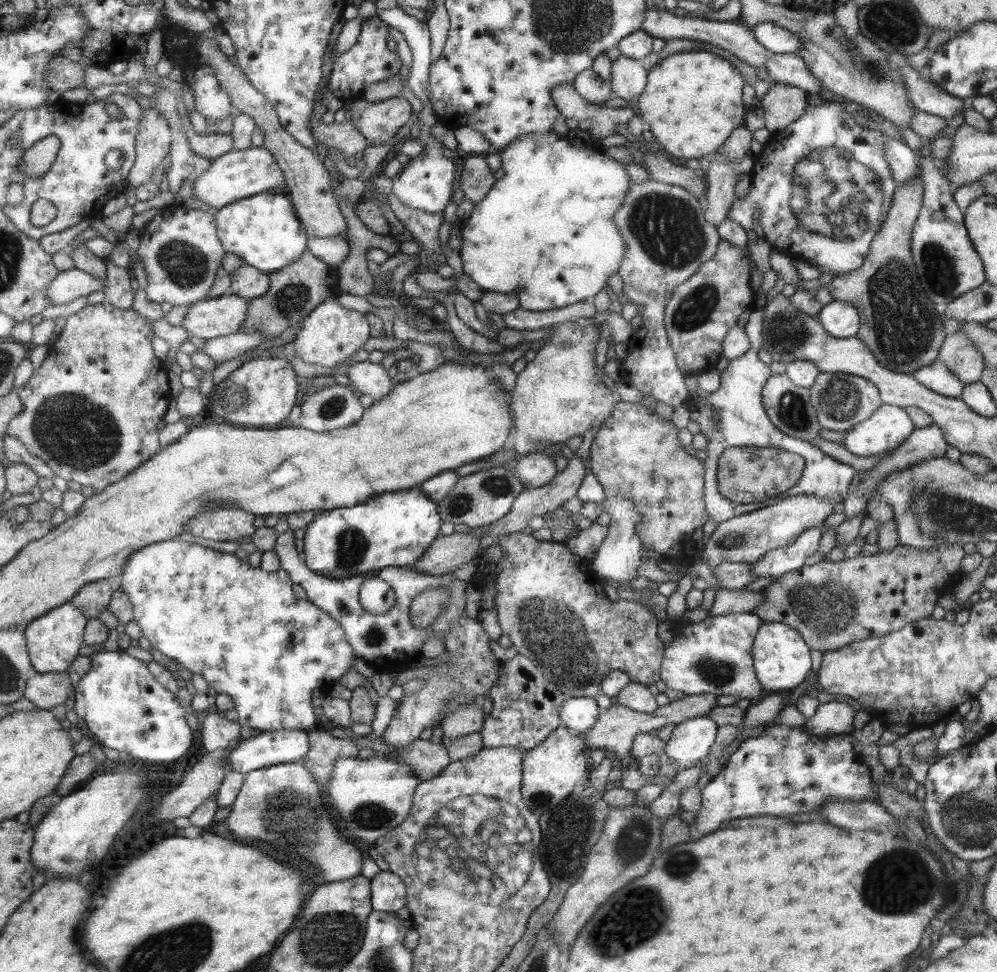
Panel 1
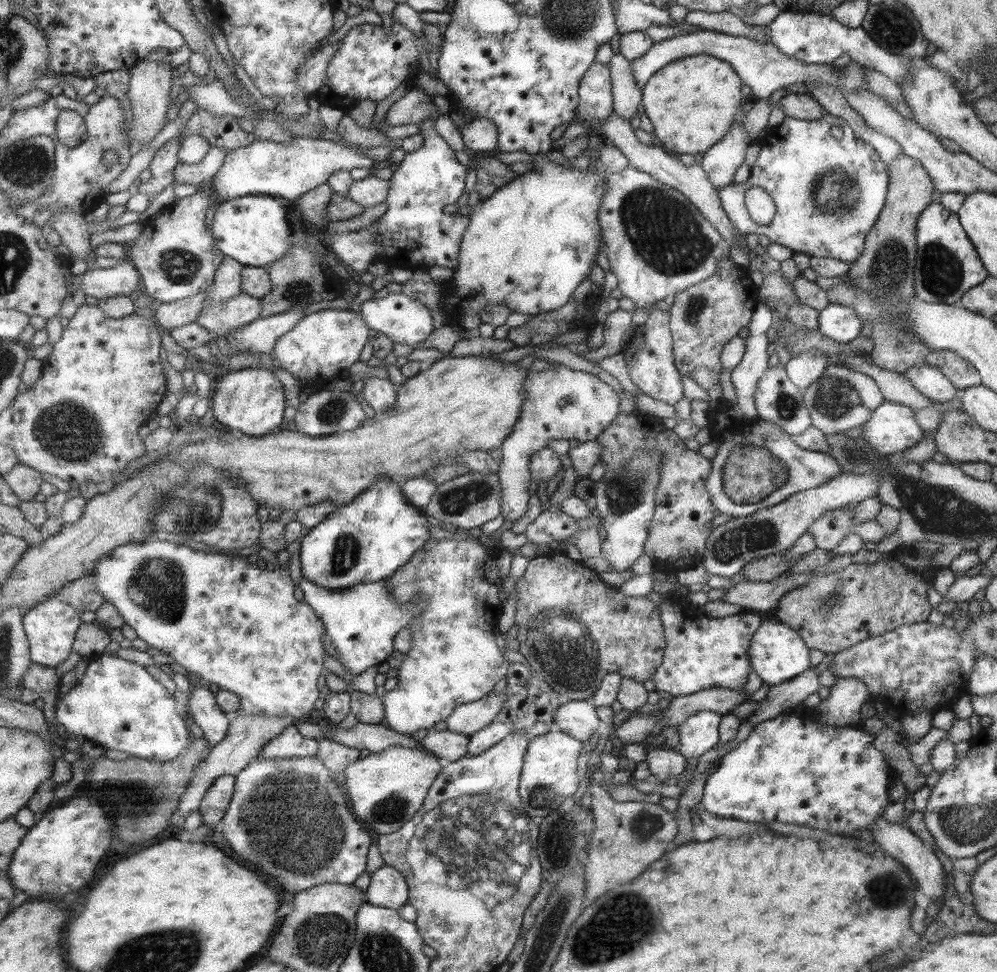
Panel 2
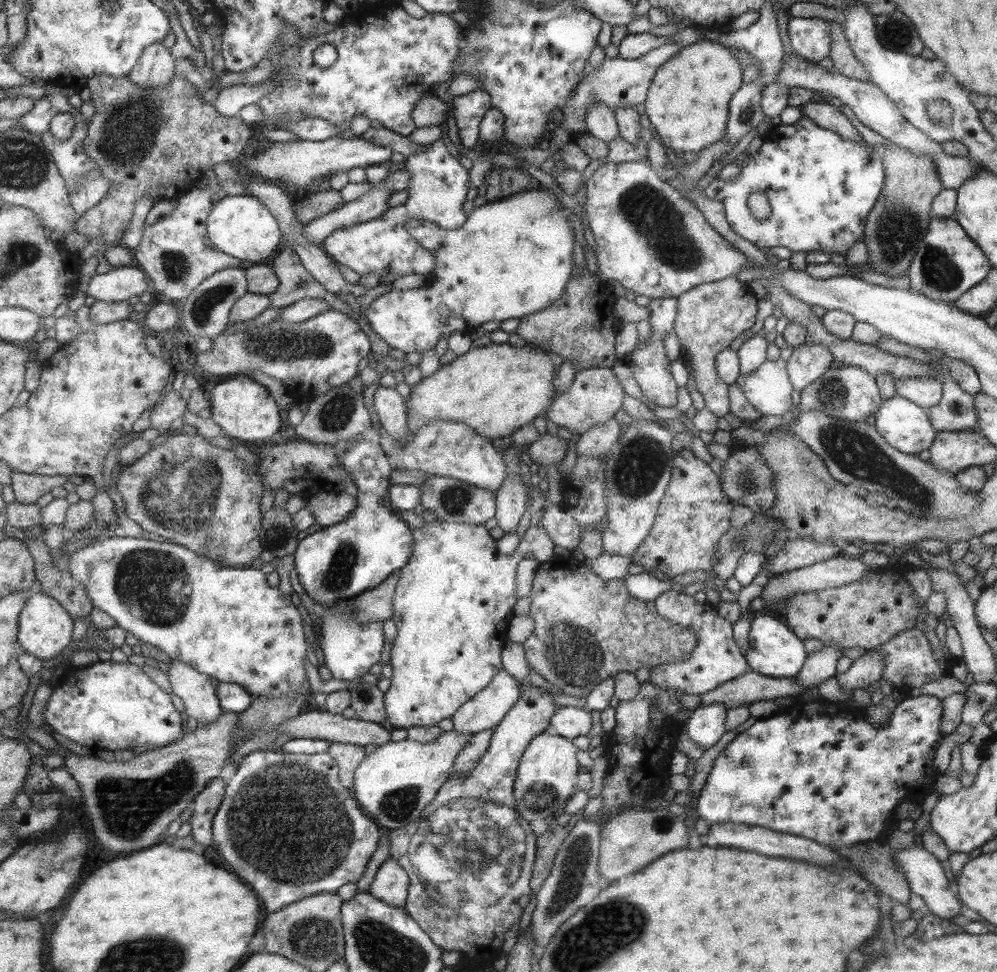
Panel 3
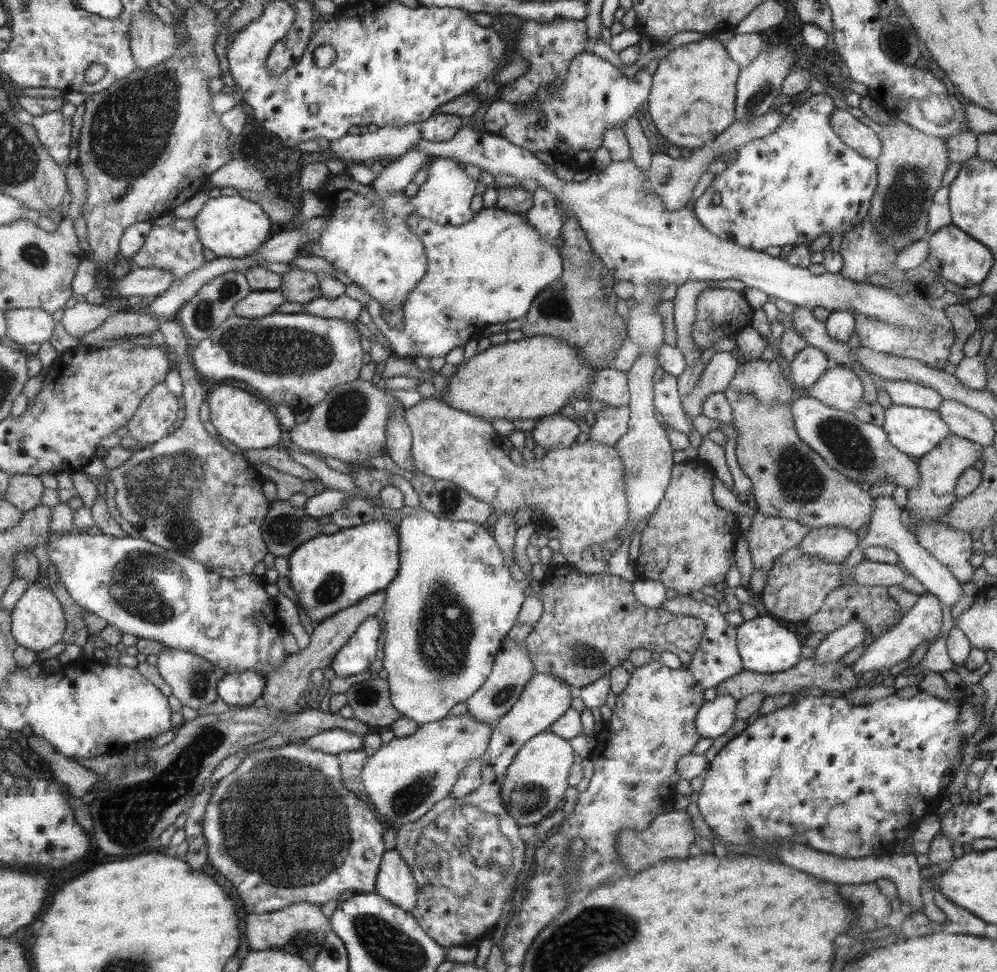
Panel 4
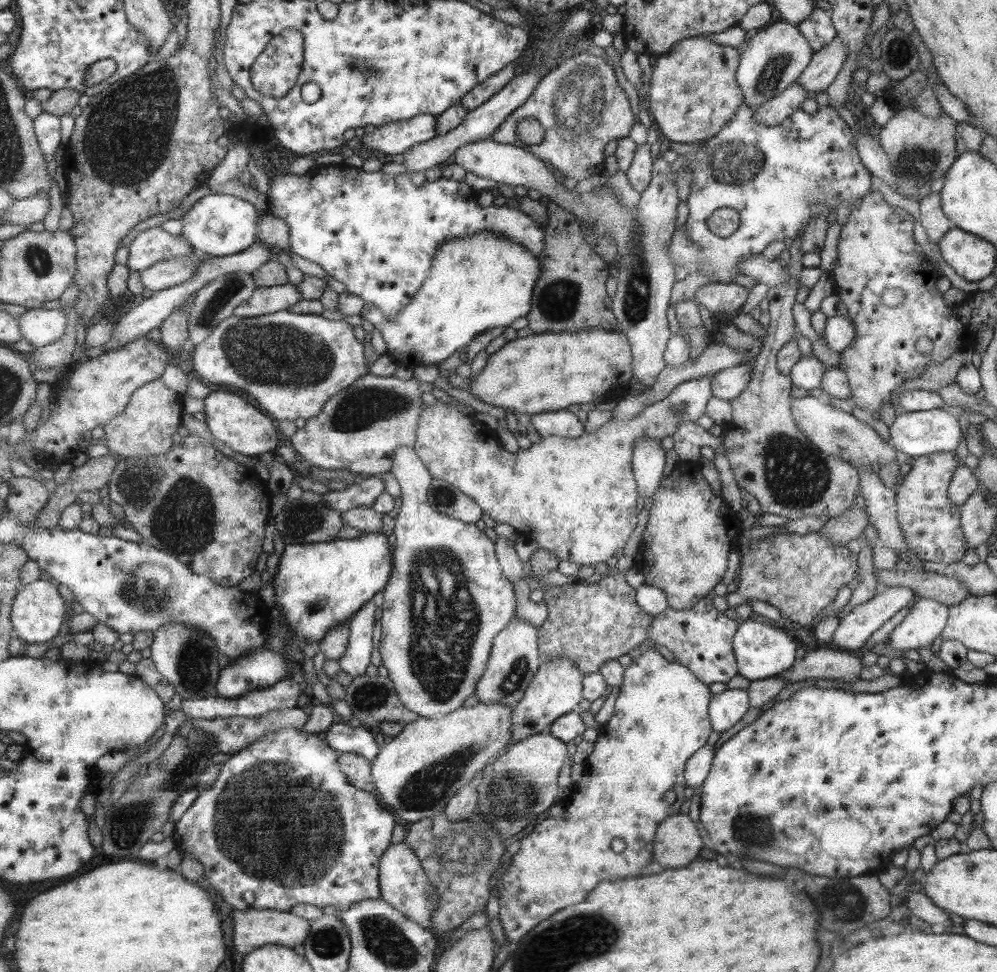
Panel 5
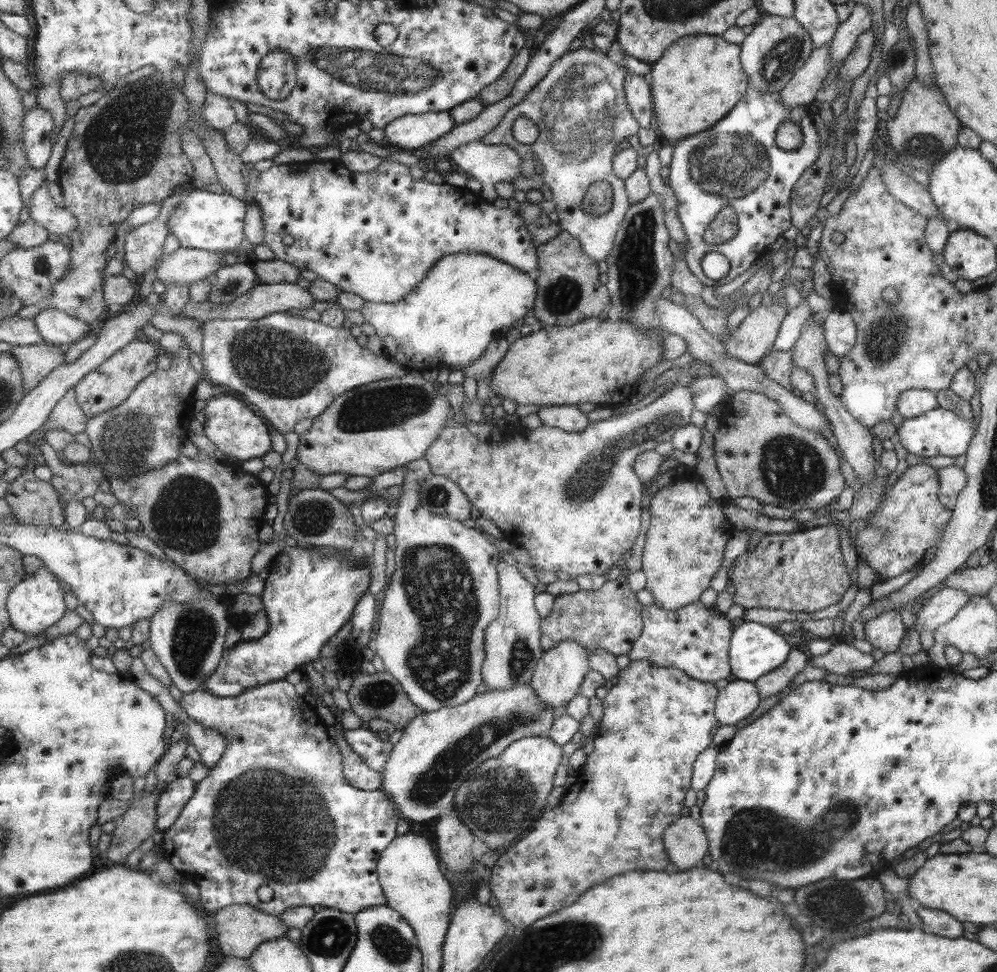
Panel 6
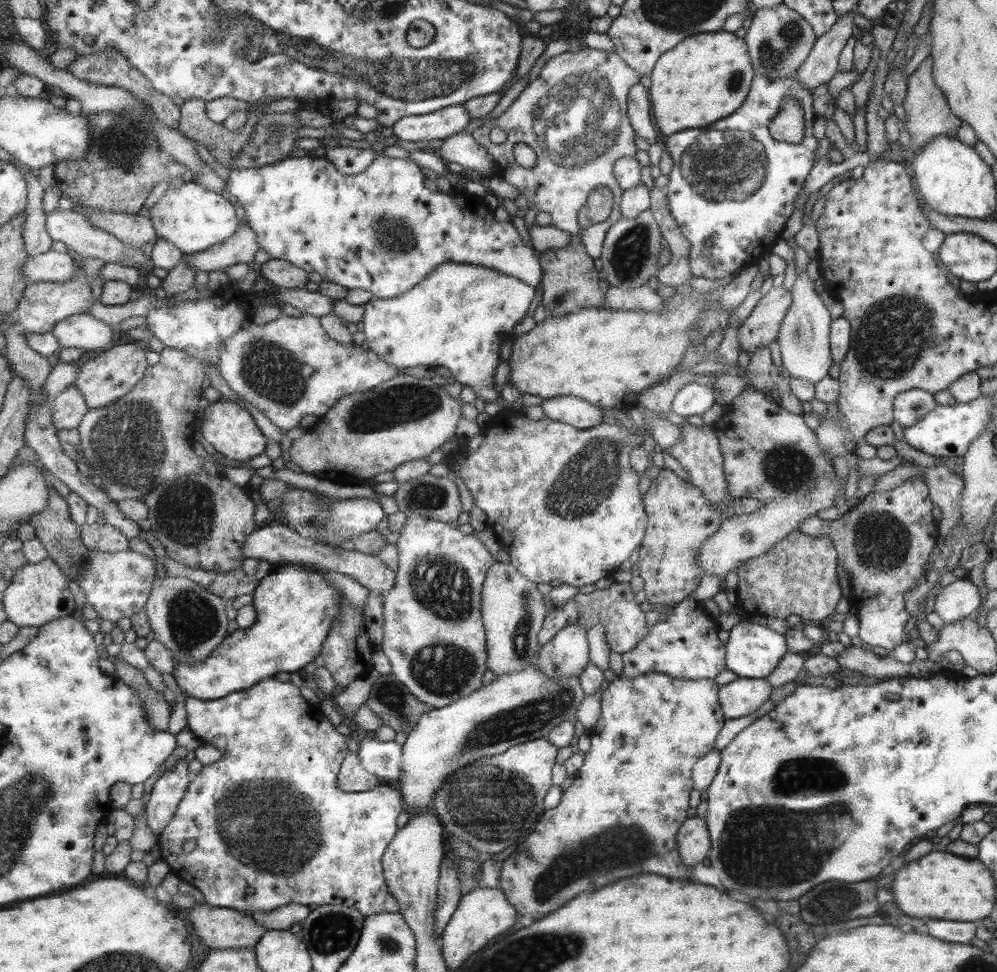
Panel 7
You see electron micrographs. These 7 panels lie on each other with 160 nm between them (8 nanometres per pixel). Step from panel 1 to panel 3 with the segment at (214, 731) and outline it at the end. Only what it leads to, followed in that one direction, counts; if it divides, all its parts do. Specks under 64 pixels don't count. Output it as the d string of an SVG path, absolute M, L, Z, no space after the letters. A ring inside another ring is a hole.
M174 660L169 665L169 678L174 696L184 702L185 712L200 724L217 722L225 712L218 695L218 687L211 684L211 676L196 668Z

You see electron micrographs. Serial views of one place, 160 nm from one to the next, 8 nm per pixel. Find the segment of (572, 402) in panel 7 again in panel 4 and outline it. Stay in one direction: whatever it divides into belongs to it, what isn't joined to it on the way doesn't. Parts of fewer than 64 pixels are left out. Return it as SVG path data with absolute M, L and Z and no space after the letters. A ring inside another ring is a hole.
M559 414L543 417L531 430L530 444L537 444L546 450L569 448L583 428L583 425L577 426Z

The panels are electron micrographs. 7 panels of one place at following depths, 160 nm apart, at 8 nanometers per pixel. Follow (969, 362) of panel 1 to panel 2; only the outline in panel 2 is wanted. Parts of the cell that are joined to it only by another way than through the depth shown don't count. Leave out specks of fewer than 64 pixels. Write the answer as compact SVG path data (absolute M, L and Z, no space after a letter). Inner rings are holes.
M952 350L930 351L930 354L926 356L925 364L943 372L959 390L959 393L963 389L977 386L981 382L978 370Z

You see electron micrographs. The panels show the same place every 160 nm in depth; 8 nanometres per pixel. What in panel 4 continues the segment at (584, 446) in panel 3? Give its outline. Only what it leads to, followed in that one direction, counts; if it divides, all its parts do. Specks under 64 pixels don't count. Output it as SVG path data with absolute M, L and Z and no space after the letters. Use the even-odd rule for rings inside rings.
M605 407L595 415L594 423L585 428L588 438L601 444L614 446L617 439L626 431L629 419L629 408Z

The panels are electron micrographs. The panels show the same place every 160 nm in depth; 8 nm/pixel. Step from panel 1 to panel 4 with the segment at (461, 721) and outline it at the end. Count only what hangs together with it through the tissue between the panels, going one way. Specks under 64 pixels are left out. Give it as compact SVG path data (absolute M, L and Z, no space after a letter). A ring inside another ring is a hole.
M509 638L503 641L503 652L499 652L499 660L494 660L495 672L491 671L491 680L483 683L473 696L467 699L467 713L473 720L489 724L493 729L498 720L518 702L519 696L525 690L526 684L533 675L530 657L527 656L524 643L515 645Z

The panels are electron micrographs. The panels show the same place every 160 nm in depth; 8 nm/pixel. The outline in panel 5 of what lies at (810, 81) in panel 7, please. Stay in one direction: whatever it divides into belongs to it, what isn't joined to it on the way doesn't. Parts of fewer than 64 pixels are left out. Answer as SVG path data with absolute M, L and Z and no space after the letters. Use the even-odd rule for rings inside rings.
M796 81L791 83L783 92L773 99L760 104L750 112L754 122L763 126L775 126L783 122L792 112L799 109L801 102L806 98L806 91Z

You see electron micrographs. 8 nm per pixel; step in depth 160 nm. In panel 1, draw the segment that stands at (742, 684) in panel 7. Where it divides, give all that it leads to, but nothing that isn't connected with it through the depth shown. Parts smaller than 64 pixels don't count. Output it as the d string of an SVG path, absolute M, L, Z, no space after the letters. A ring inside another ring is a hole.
M706 716L684 720L677 723L672 729L669 740L664 742L663 753L673 760L677 771L691 769L696 762L707 756L711 745L714 744L715 735L717 735L717 724Z

